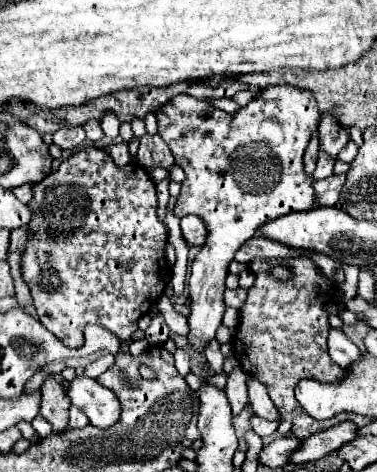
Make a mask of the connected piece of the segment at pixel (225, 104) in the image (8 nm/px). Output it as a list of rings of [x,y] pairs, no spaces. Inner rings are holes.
[[[221,98],[221,99],[211,99],[209,102],[218,109],[224,110],[229,114],[236,112],[240,107],[237,103],[233,100],[228,98]]]

